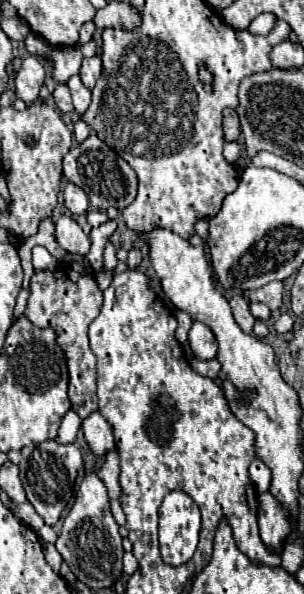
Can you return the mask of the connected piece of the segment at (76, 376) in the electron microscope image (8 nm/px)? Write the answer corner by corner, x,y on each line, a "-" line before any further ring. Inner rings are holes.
59,264
55,270
35,270
29,286
29,302
25,308
25,318
37,328
53,328
59,348
65,352
69,370
69,400
71,408
87,418
97,410
95,378
97,378
97,358
89,348
87,328
93,318
101,312
103,292
99,290
95,276
91,272
77,272
69,264

